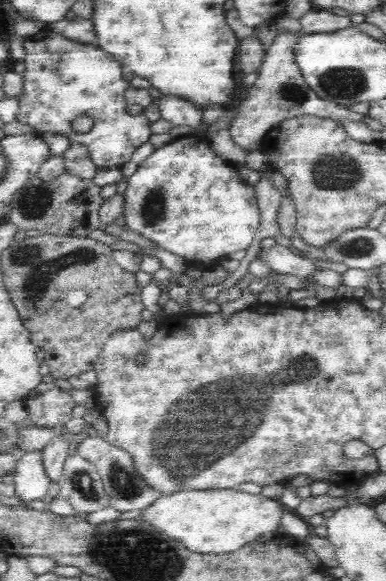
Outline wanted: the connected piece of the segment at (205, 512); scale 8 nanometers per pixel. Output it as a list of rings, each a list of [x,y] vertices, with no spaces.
[[[238,488],[182,490],[160,496],[142,511],[140,520],[164,532],[169,538],[179,540],[191,552],[226,555],[267,532],[275,534],[281,516],[287,510],[278,498],[271,499],[261,493],[245,493]]]

